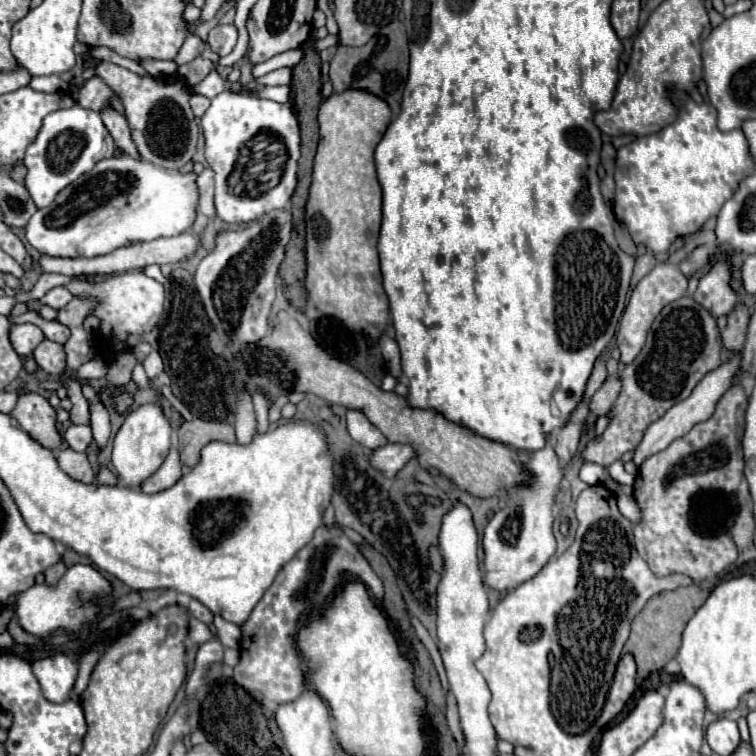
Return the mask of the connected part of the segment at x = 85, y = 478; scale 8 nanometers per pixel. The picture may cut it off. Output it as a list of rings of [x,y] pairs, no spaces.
[[[64,449],[64,451],[58,451],[56,459],[60,463],[60,469],[68,477],[72,477],[76,481],[82,481],[82,483],[92,483],[94,481],[94,473],[92,473],[92,467],[90,467],[90,461],[88,461],[86,453]]]

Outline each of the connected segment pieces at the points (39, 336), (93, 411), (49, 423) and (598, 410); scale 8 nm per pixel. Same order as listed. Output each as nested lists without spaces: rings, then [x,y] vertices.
[[[32,323],[12,325],[10,329],[10,343],[18,355],[30,355],[42,339],[44,339],[44,333],[40,331],[40,327]]]
[[[102,405],[90,407],[90,421],[92,421],[92,433],[94,441],[102,449],[110,437],[110,419],[108,419],[108,409]]]
[[[20,395],[18,405],[10,415],[26,433],[30,433],[44,447],[54,451],[60,445],[60,435],[56,431],[56,409],[42,395]]]
[[[608,359],[608,379],[604,381],[604,385],[590,397],[590,413],[586,417],[586,427],[594,427],[598,417],[606,415],[616,399],[618,399],[618,393],[620,393],[620,387],[622,387],[622,381],[618,377],[618,361],[616,359]]]

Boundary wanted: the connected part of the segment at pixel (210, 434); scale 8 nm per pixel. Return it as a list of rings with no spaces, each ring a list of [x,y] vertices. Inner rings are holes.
[[[192,419],[182,423],[178,429],[178,449],[182,463],[194,467],[200,461],[200,451],[204,445],[212,441],[224,441],[224,443],[236,443],[234,427],[224,421],[204,421],[204,419]]]

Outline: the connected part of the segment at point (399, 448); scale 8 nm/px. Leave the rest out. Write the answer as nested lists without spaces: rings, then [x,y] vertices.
[[[386,443],[384,447],[378,447],[370,455],[370,465],[376,471],[380,471],[384,477],[394,477],[412,457],[414,457],[414,451],[410,449],[410,445]]]

